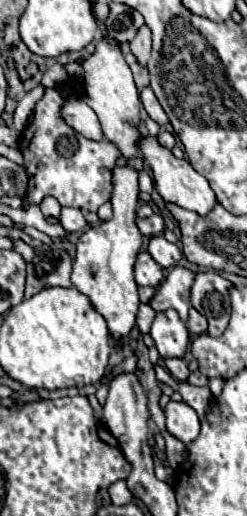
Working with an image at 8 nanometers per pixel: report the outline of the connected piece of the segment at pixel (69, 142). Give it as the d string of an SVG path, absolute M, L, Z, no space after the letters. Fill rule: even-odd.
M68 85L60 89L46 89L44 99L36 105L28 127L22 131L20 151L30 177L26 207L30 203L40 203L46 195L54 195L58 197L60 205L98 211L98 207L112 195L112 171L120 159L120 151L116 145L88 141L64 123L60 117L60 107L68 95L66 91Z

